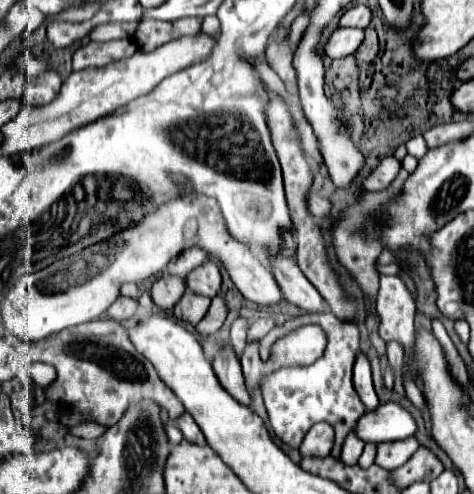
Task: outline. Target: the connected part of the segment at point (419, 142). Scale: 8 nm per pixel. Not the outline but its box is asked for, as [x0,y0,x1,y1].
[405,135,427,159]

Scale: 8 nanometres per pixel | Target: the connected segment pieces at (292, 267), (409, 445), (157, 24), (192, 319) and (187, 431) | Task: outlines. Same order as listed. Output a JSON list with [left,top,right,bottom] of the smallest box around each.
[[271,235,325,313],[375,437,419,471],[135,17,203,51],[173,291,211,325],[175,413,205,445]]

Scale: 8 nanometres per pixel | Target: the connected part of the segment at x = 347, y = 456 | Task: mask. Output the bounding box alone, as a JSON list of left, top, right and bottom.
[339,431,365,465]

